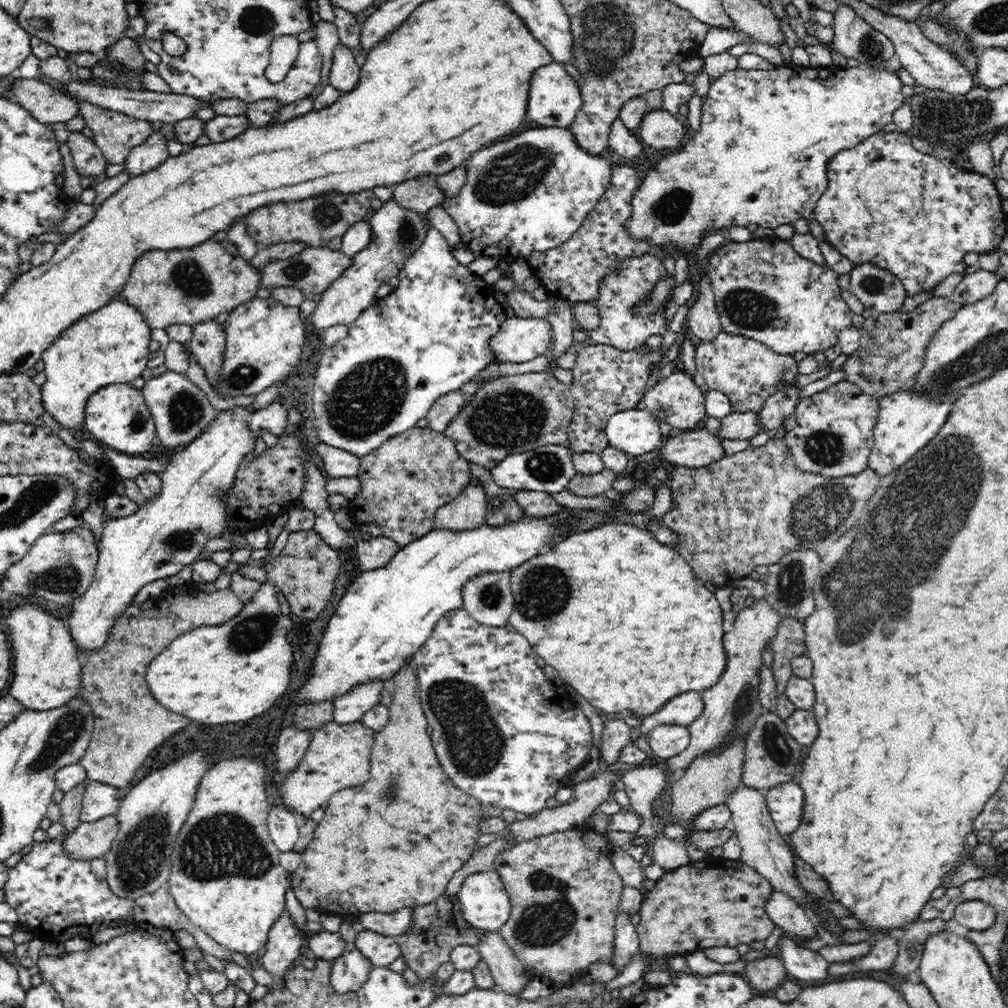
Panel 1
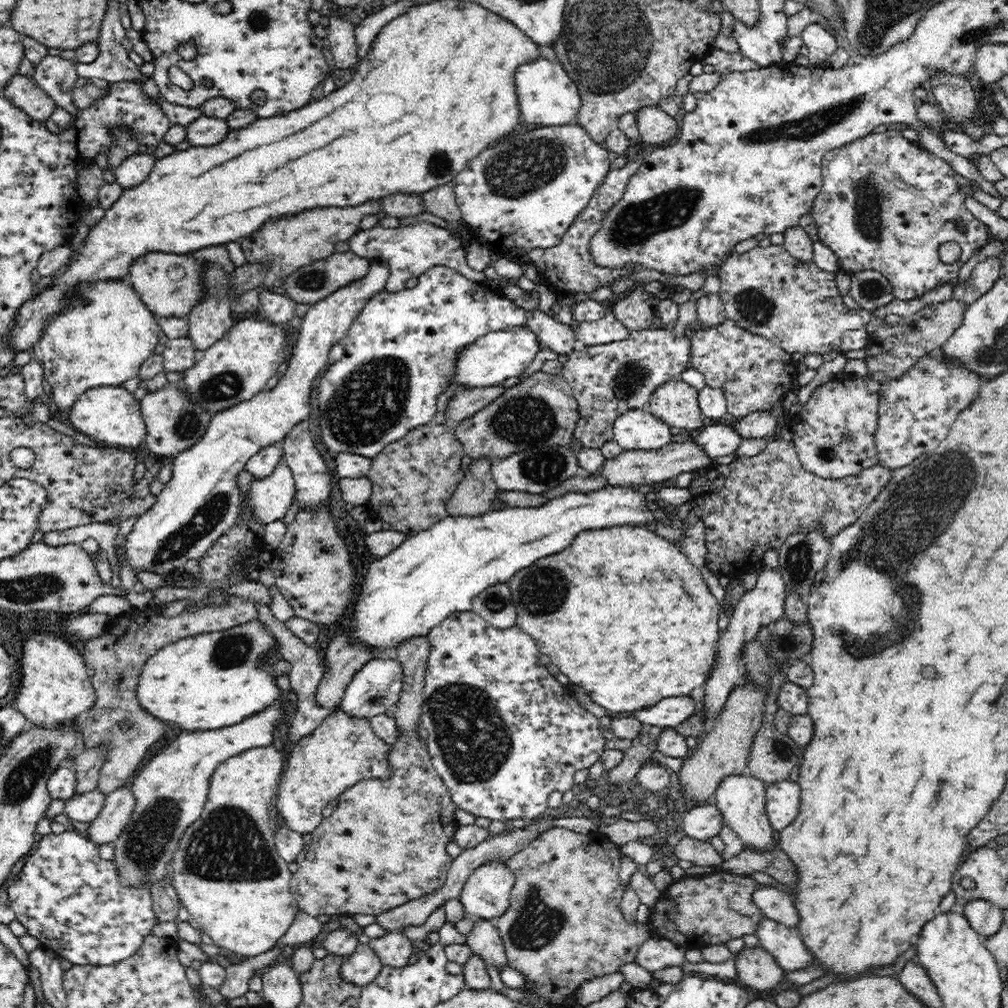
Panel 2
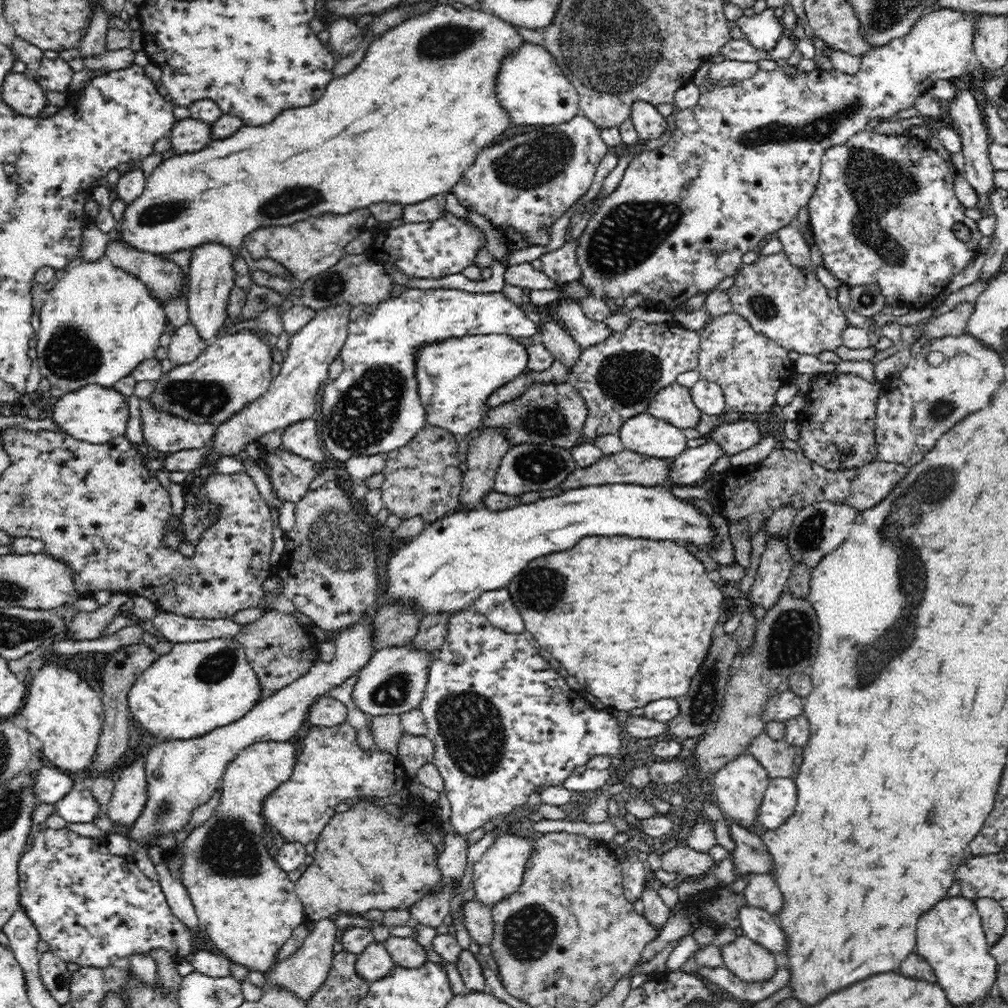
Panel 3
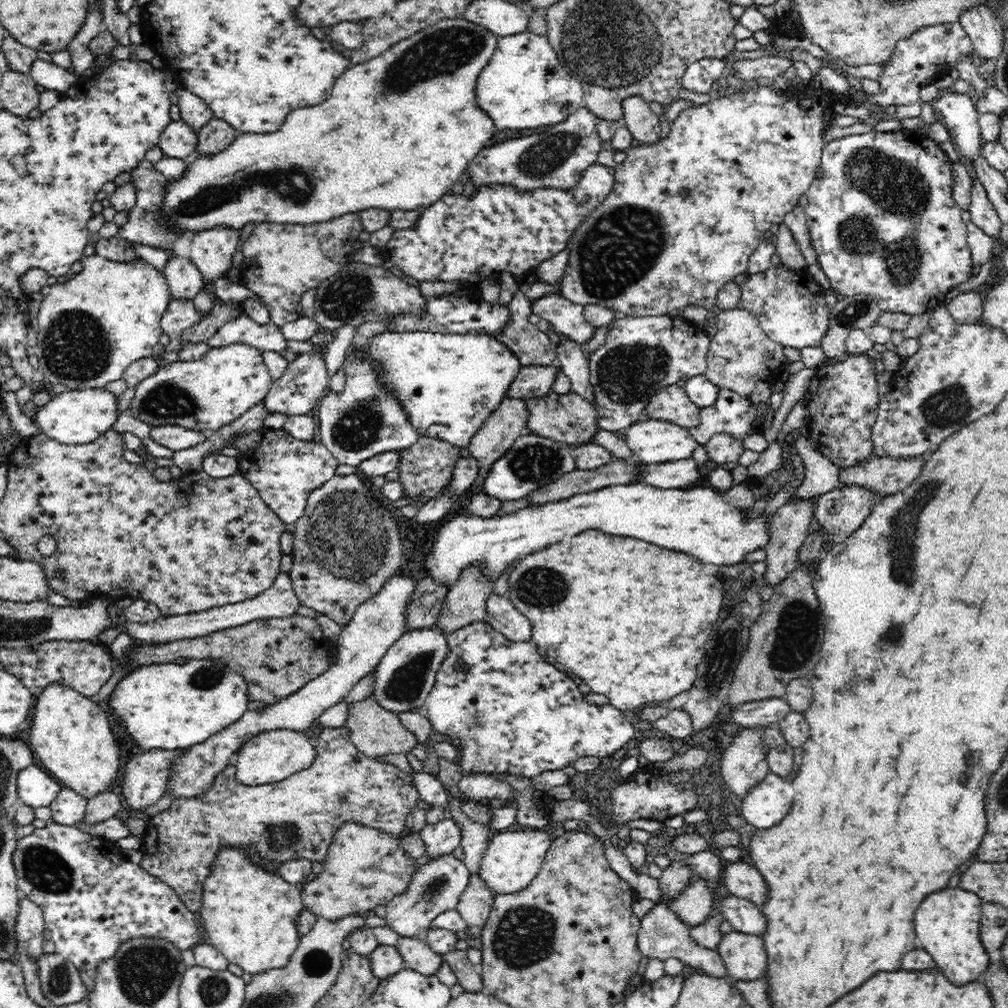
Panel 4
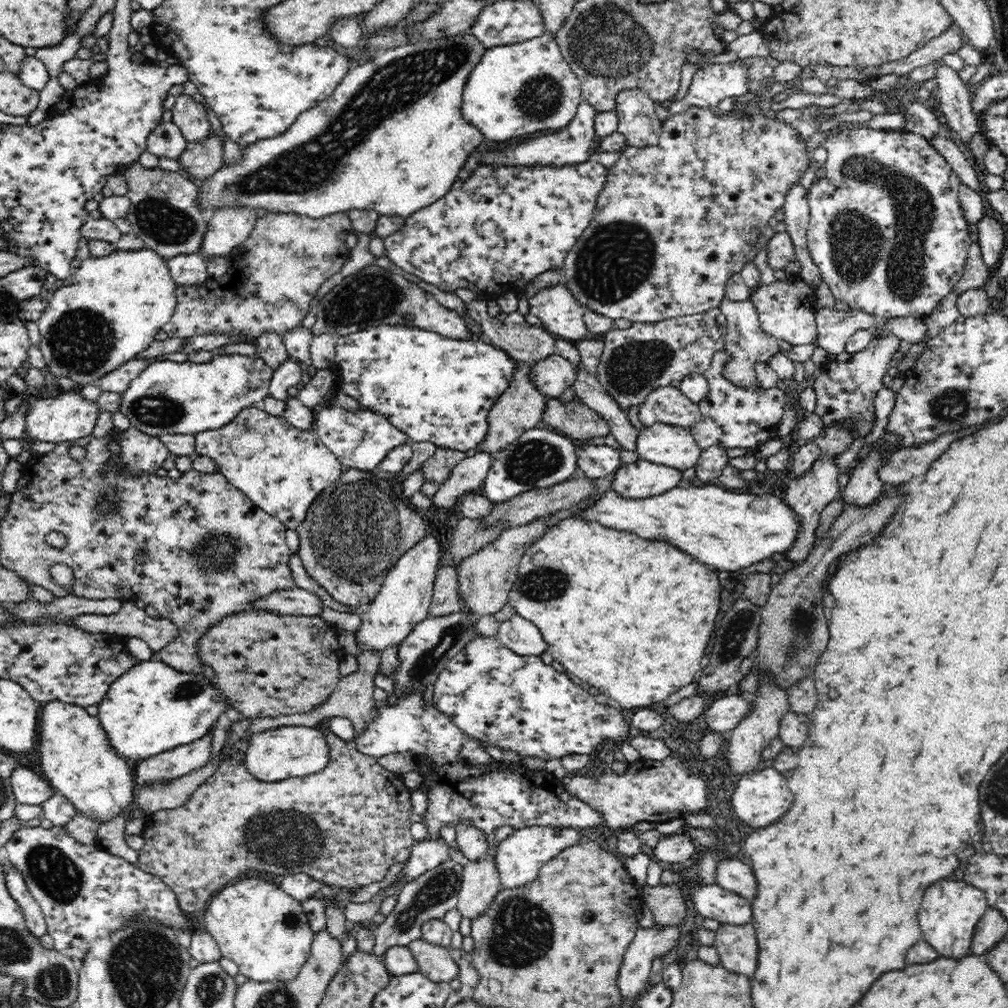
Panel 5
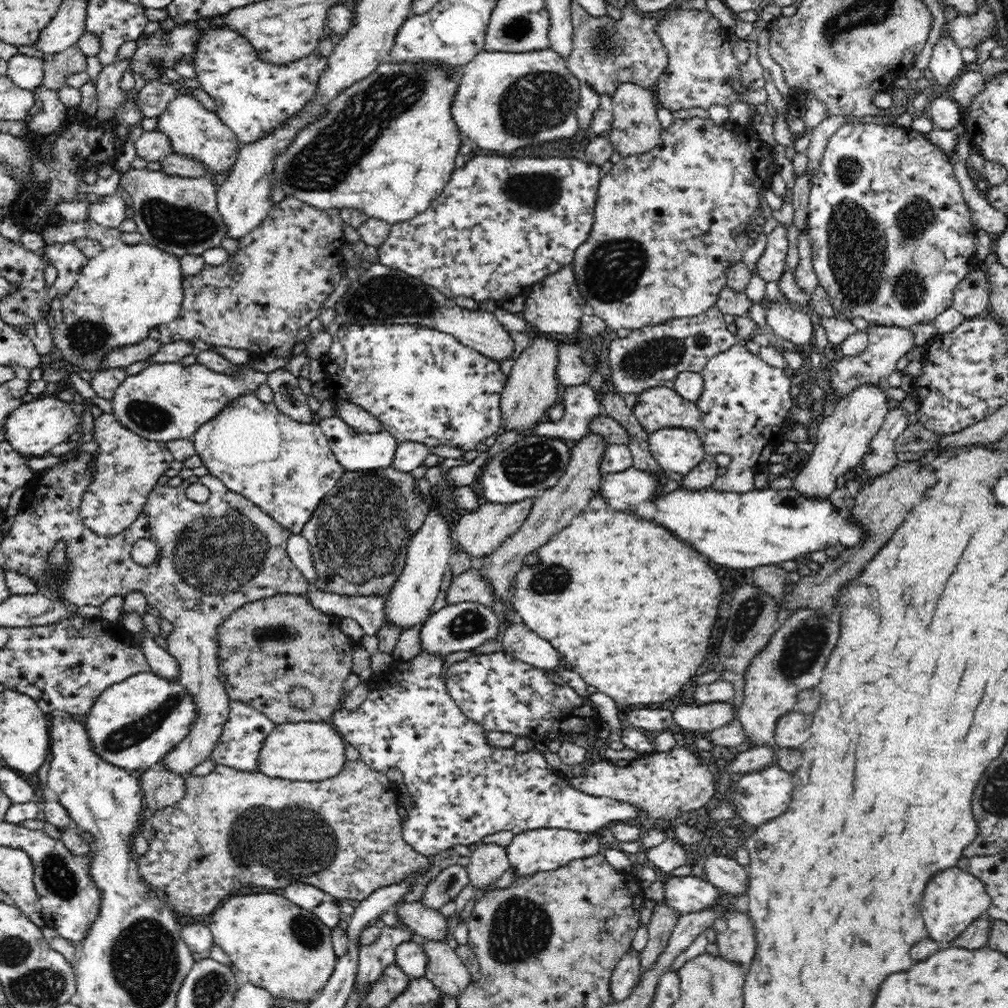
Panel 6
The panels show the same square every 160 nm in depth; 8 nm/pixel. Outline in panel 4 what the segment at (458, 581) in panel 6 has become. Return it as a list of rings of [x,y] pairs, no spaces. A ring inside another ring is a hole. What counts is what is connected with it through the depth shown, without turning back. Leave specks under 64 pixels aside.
[[[433,580],[418,581],[405,603],[405,630],[432,628],[448,591]]]

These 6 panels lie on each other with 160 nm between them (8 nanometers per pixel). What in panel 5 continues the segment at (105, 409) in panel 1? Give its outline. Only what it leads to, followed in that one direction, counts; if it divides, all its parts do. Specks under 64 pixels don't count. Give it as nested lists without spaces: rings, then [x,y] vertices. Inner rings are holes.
[[[79,390],[60,392],[59,395],[40,397],[26,414],[25,433],[30,440],[40,442],[63,443],[75,441],[92,434],[100,416],[98,402],[90,402],[80,395]]]

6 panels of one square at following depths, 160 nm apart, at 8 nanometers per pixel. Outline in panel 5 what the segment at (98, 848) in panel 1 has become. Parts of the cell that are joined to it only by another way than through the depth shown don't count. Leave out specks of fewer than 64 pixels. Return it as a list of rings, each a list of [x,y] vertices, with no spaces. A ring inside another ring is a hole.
[[[212,732],[199,741],[177,746],[175,749],[150,756],[139,762],[133,778],[136,787],[146,783],[156,785],[190,774],[208,764],[212,754]]]

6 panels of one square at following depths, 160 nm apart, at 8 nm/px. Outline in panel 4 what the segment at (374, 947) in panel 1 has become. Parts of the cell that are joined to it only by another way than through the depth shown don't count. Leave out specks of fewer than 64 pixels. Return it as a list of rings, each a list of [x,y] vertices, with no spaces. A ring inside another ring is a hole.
[[[421,936],[400,937],[394,947],[402,956],[407,969],[423,975],[435,975],[445,962],[444,956],[433,952]]]

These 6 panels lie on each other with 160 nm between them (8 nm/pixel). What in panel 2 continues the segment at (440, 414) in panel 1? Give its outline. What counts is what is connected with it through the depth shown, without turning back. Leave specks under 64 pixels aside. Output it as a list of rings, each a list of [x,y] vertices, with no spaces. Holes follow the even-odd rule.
[[[502,386],[458,390],[448,403],[446,410],[448,423],[455,425],[476,414],[477,411],[489,406],[504,390],[506,388]]]

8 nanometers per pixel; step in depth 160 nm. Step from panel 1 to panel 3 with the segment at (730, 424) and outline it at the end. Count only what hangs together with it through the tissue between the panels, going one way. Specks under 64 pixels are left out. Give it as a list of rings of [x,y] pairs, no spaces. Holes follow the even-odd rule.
[[[711,438],[705,445],[686,450],[674,459],[672,464],[671,482],[668,486],[688,487],[700,481],[709,473],[709,468],[718,458],[725,454],[719,444]]]

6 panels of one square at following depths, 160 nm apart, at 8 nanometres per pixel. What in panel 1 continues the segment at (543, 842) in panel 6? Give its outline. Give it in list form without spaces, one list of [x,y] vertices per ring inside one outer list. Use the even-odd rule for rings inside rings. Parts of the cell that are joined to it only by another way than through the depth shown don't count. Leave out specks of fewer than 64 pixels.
[[[495,870],[467,876],[457,893],[463,917],[482,931],[499,931],[511,913],[511,902]]]

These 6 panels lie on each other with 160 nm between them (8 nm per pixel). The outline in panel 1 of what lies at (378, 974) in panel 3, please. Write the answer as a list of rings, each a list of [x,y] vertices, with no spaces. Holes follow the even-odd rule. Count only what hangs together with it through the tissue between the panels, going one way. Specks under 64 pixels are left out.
[[[360,950],[345,951],[345,954],[333,960],[330,986],[339,993],[356,992],[368,980],[372,968],[370,960],[364,958]]]

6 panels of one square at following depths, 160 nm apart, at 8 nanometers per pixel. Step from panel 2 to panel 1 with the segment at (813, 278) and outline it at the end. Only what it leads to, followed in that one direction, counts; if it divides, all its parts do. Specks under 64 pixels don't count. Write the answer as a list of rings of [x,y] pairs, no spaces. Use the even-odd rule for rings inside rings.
[[[778,236],[752,238],[743,243],[732,241],[720,246],[709,255],[704,271],[711,282],[721,329],[726,333],[762,342],[773,353],[793,356],[796,352],[803,352],[812,356],[839,344],[840,331],[852,327],[854,313],[840,295],[839,274],[826,264],[819,265],[804,258],[792,248],[788,240]]]

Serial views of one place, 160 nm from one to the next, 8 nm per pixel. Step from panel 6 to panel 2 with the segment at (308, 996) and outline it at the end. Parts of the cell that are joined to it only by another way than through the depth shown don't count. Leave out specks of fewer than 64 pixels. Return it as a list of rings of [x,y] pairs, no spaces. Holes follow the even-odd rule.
[[[270,745],[219,764],[210,778],[200,819],[183,833],[170,866],[169,880],[191,915],[191,925],[210,943],[242,957],[269,952],[299,910],[292,896],[292,873],[274,848],[275,834],[268,818],[284,762],[284,754]]]

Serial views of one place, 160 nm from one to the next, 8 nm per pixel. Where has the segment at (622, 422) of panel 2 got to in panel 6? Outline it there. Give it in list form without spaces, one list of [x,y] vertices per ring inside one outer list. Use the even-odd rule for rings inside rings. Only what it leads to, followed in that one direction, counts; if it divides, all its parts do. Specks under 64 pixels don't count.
[[[661,427],[649,433],[648,450],[667,473],[682,475],[709,458],[694,430],[680,427]]]

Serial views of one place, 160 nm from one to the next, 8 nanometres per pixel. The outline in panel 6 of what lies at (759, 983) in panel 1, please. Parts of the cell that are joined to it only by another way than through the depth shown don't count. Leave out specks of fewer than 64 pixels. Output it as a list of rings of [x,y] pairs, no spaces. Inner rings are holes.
[[[728,911],[713,920],[719,956],[728,962],[748,967],[755,958],[757,940],[752,919],[740,911]]]

